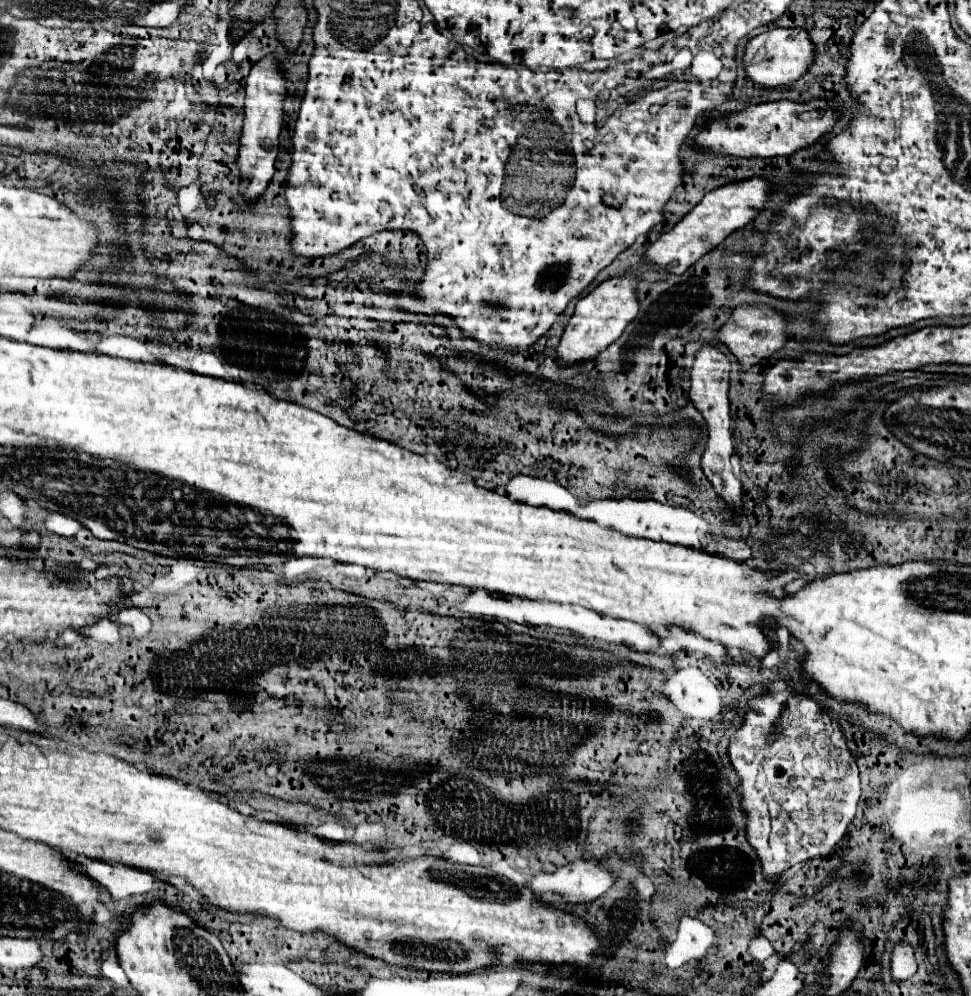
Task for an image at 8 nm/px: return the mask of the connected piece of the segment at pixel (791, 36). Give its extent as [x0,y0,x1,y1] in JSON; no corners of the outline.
[744,27,816,87]

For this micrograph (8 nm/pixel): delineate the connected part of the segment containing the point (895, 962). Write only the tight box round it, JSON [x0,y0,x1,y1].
[892,945,916,979]

